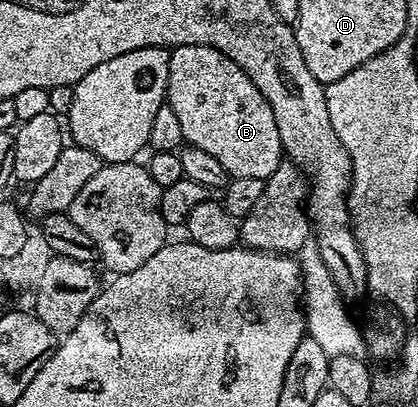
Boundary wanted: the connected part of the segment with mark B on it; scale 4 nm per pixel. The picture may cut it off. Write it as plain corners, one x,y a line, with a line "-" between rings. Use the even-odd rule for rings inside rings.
178,46
169,53
168,59
170,76
166,104
174,108
178,115
185,143
202,148
202,152
210,152
210,156
214,156
214,160
218,160
218,164
222,164
231,177
266,179
272,175
285,157
282,140
278,136
278,124
274,124
274,112
270,112
270,104
266,104
262,92
254,88
246,72
242,72
234,60
222,56
222,52
209,46

